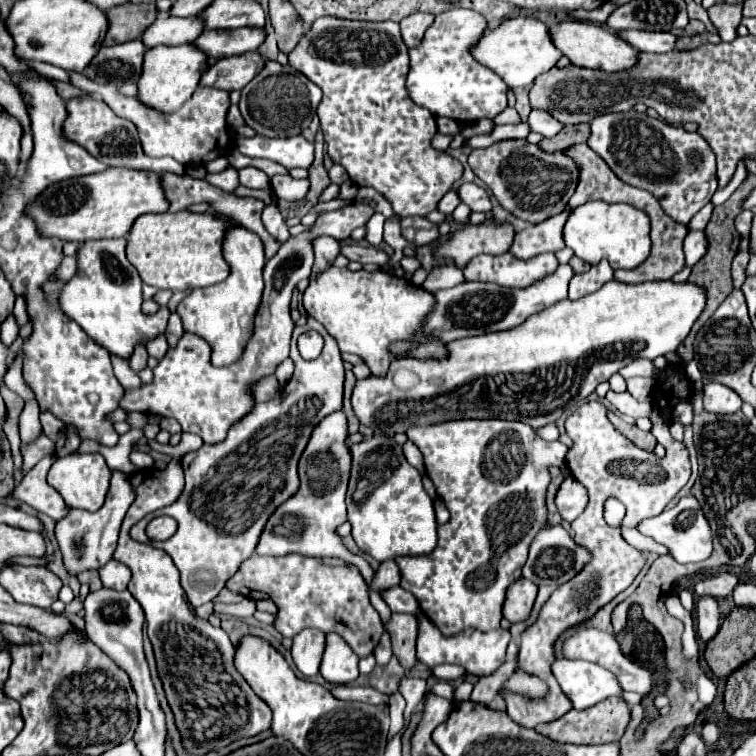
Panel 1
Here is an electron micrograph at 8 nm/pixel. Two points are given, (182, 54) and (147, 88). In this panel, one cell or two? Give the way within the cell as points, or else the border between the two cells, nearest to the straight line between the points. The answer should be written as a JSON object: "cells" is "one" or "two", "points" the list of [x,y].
{"cells":"one","points":[[159,65]]}

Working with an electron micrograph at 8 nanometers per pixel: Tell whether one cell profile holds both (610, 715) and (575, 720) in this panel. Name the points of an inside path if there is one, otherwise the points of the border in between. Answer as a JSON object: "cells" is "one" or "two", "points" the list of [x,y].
{"cells":"one","points":[[591,718]]}

